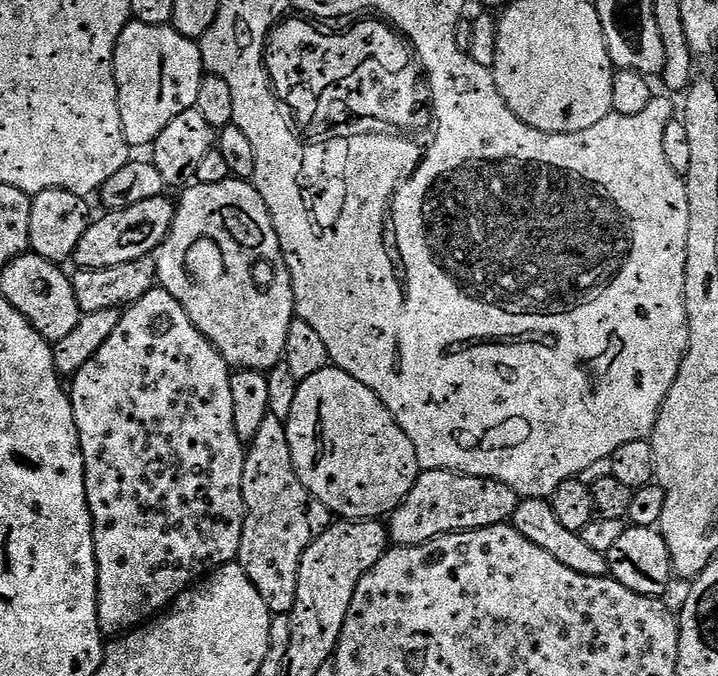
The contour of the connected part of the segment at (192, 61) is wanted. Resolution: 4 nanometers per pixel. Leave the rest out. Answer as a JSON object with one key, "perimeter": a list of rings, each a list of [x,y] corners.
{"perimeter":[[[136,19],[129,20],[125,28],[118,34],[118,42],[114,50],[114,78],[118,86],[118,114],[122,114],[122,134],[126,134],[129,149],[147,149],[178,118],[178,114],[186,114],[186,110],[196,107],[198,102],[198,86],[202,86],[202,78],[206,74],[202,54],[197,41],[178,34],[171,26],[146,25]]]}

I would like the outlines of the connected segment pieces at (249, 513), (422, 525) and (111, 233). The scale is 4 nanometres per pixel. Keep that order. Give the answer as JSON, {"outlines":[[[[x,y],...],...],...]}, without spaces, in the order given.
{"outlines":[[[[268,415],[259,427],[258,434],[254,434],[252,443],[247,445],[242,470],[242,494],[244,525],[238,562],[242,570],[246,570],[246,578],[254,582],[254,590],[262,594],[262,602],[266,602],[273,616],[289,615],[298,598],[298,570],[302,554],[306,554],[308,547],[328,529],[328,525],[333,523],[334,516],[325,504],[318,502],[318,498],[310,494],[310,490],[306,490],[306,486],[302,486],[290,454],[288,425],[277,416]]],[[[441,468],[421,471],[410,494],[406,494],[402,503],[387,517],[386,527],[393,545],[414,546],[451,532],[507,524],[520,502],[521,497],[510,490],[510,486],[494,478],[463,476],[461,472],[447,472]]],[[[165,194],[158,198],[149,198],[147,202],[137,202],[134,206],[126,206],[122,210],[105,211],[89,223],[86,234],[78,242],[78,250],[74,250],[72,260],[77,269],[85,272],[106,270],[110,266],[122,266],[126,262],[141,260],[144,256],[153,255],[163,244],[174,226],[177,201]]]]}

